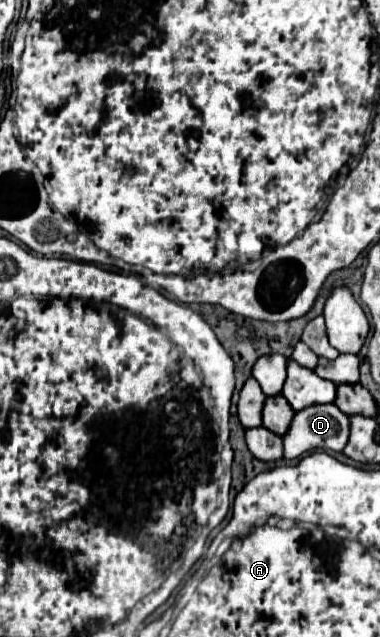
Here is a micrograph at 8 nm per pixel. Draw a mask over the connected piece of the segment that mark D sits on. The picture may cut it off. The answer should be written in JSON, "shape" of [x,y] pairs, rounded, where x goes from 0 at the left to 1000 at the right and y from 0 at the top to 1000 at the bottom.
{"shape":[[[876,633],[813,636],[792,645],[776,645],[755,680],[739,686],[745,689],[745,717],[750,721],[776,721],[776,717],[797,714],[803,708],[824,708],[824,705],[897,708],[903,699],[913,695],[913,680],[918,680],[913,651],[887,636],[876,636]]]}

